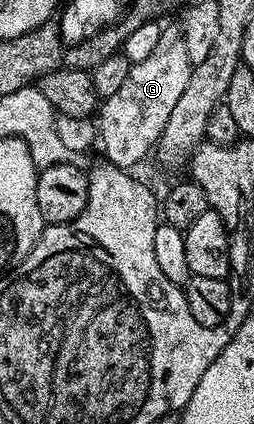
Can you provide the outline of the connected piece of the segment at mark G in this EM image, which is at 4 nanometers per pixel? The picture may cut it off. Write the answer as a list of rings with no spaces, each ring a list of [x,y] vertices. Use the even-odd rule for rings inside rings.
[[[163,24],[153,51],[145,59],[133,62],[128,79],[124,79],[123,85],[101,102],[96,124],[100,149],[102,145],[109,164],[130,171],[133,165],[140,164],[149,153],[151,156],[155,152],[164,123],[168,123],[180,94],[184,87],[188,87],[191,68],[181,24]]]

